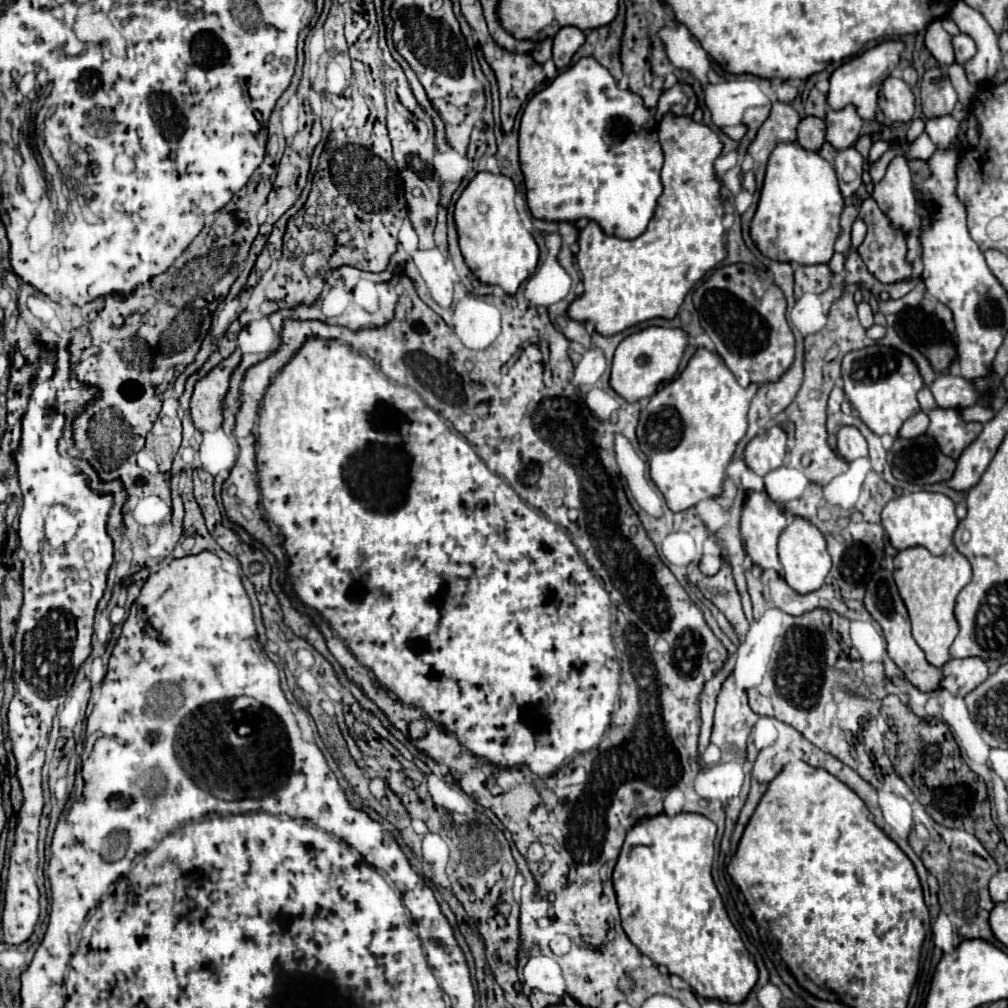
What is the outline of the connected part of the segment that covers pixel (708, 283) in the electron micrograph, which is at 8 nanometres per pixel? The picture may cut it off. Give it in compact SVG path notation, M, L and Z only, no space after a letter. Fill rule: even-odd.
M733 263L723 265L715 269L709 279L699 283L693 291L693 305L699 311L699 321L705 333L711 337L711 341L717 347L717 353L725 359L729 371L735 375L739 385L749 383L769 383L777 381L793 363L795 359L795 337L791 333L791 327L785 319L787 301L783 291L775 285L773 275L765 269L757 269L749 263Z

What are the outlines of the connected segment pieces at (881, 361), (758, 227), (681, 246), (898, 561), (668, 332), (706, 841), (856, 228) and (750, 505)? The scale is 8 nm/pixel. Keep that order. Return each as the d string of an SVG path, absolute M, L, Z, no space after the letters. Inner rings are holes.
M873 345L847 353L841 363L841 379L845 397L849 399L851 407L859 411L861 421L875 435L889 433L895 437L903 421L921 411L917 401L917 391L923 387L923 379L913 359L897 349Z
M779 143L767 163L759 205L751 221L751 239L755 247L773 261L799 265L827 263L841 235L839 217L843 207L845 203L833 165L819 153L805 151L797 143Z
M671 113L663 117L657 131L665 155L665 163L661 167L663 193L657 199L653 219L645 233L637 239L625 241L605 235L595 221L589 221L577 237L579 251L575 253L575 261L583 277L583 293L569 305L567 315L579 323L591 323L601 335L615 335L655 317L673 319L689 289L725 257L721 181L713 171L713 163L723 149L719 137L703 123L695 123L691 117L675 117Z
M911 547L895 555L895 583L899 587L901 599L909 609L909 619L913 627L913 639L925 651L925 659L933 667L943 667L949 661L949 647L957 637L959 625L953 615L955 599L959 591L971 581L971 565L957 549L935 557L923 547Z
M649 327L639 333L625 337L619 347L615 349L613 363L611 363L611 389L623 397L627 403L639 401L643 397L651 397L663 383L671 381L683 351L687 345L687 333L681 329L663 329L663 327Z
M659 813L655 817L643 817L627 831L611 881L623 929L643 955L651 957L657 965L667 967L669 973L679 975L699 997L723 1003L741 1003L757 981L757 967L747 953L739 931L729 921L711 877L715 833L715 823L699 813L677 813L673 817Z
M857 219L855 223L853 223L853 231L851 231L851 245L857 249L859 245L861 245L861 241L865 239L865 223L861 221L861 219Z
M765 491L753 493L747 499L741 513L741 537L753 565L763 571L773 569L783 575L777 557L777 539L785 525L785 513L781 505L773 503Z

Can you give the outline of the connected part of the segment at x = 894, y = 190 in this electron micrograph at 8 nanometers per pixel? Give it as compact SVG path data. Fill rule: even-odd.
M897 155L889 163L885 177L875 185L871 197L877 201L881 211L885 211L897 231L907 235L919 229L919 213L911 185L911 169L903 155Z

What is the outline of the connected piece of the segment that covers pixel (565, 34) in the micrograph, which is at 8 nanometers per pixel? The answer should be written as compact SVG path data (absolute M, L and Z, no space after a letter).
M561 27L553 37L553 61L557 69L565 69L571 63L575 51L585 43L585 35L577 27Z

